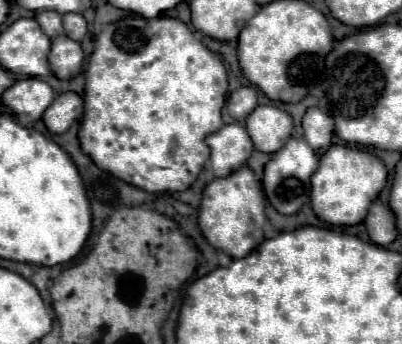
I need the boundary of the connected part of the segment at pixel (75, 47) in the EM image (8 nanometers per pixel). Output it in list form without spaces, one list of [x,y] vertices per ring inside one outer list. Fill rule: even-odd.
[[[57,35],[51,43],[51,55],[49,55],[49,63],[51,63],[51,71],[59,77],[59,79],[71,79],[81,71],[81,63],[83,63],[83,49],[79,41],[69,39],[67,35]]]

